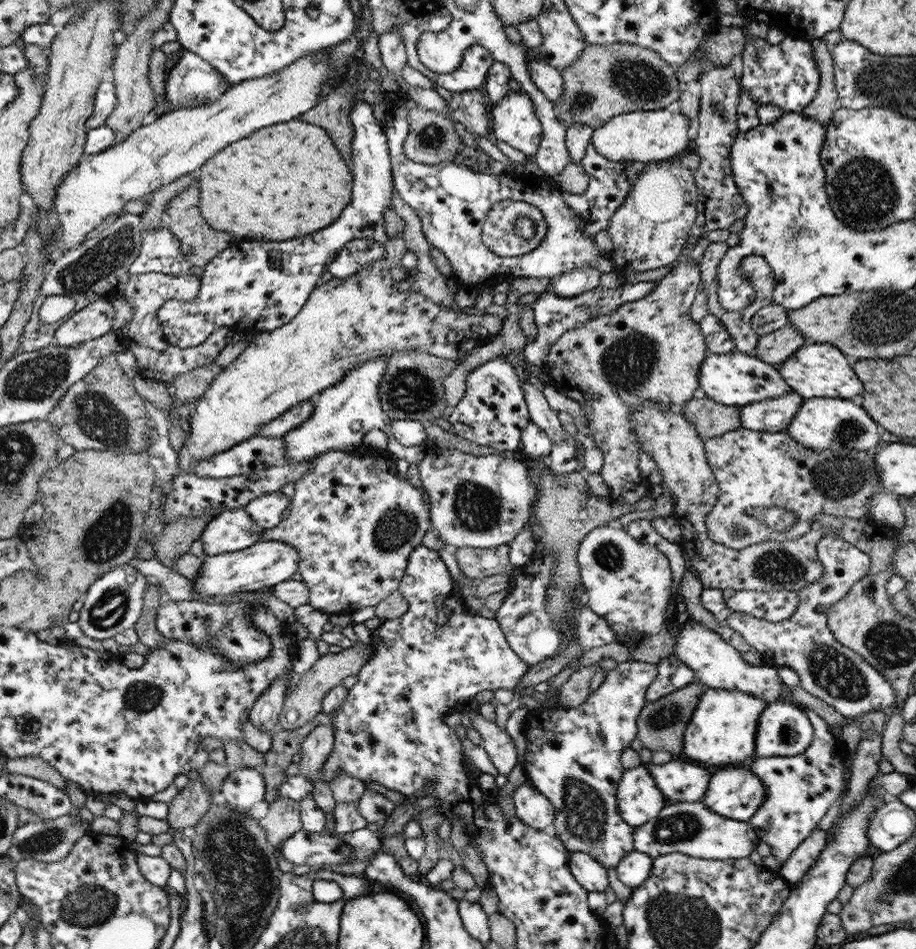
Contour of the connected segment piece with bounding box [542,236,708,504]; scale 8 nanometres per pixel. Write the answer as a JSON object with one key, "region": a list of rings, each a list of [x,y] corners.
{"region":[[[689,236],[674,268],[655,284],[656,288],[650,295],[641,300],[626,302],[612,313],[603,313],[586,324],[568,329],[552,344],[542,365],[543,371],[552,379],[552,385],[581,404],[593,441],[603,454],[604,464],[600,473],[609,486],[609,499],[616,503],[635,504],[648,494],[650,488],[638,469],[641,442],[629,419],[635,408],[647,400],[672,408],[676,404],[687,403],[699,394],[700,368],[708,353],[701,328],[689,314],[702,277],[699,266],[688,258],[699,240],[698,236]]]}

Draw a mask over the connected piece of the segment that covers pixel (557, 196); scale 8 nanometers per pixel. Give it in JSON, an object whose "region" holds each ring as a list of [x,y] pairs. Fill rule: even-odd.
{"region":[[[404,106],[390,108],[383,124],[387,138],[388,152],[391,158],[394,188],[402,200],[406,201],[421,220],[422,231],[426,242],[430,243],[452,265],[455,280],[470,283],[504,280],[516,277],[548,278],[590,265],[602,275],[614,271],[610,252],[602,254],[600,247],[594,244],[593,238],[584,233],[585,222],[565,201],[565,193],[552,177],[524,177],[511,172],[502,177],[476,172],[470,167],[462,166],[455,161],[438,164],[422,164],[410,160],[404,152],[403,142],[409,135],[409,112]],[[501,200],[522,200],[535,206],[543,214],[548,226],[548,233],[542,240],[540,248],[518,257],[500,257],[492,254],[482,243],[481,234],[488,211]]]}

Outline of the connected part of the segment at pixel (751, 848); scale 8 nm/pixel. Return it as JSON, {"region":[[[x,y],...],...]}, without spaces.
{"region":[[[703,801],[669,803],[658,813],[656,818],[635,827],[633,832],[634,851],[648,854],[653,860],[659,855],[668,855],[674,852],[705,860],[749,859],[750,854],[757,851],[759,841],[759,836],[748,821],[740,822],[724,818],[724,816],[712,812]]]}

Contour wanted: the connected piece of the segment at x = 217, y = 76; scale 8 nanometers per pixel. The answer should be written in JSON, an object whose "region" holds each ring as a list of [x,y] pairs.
{"region":[[[184,50],[175,67],[167,74],[165,100],[172,111],[210,104],[231,87],[230,82],[202,57]]]}

